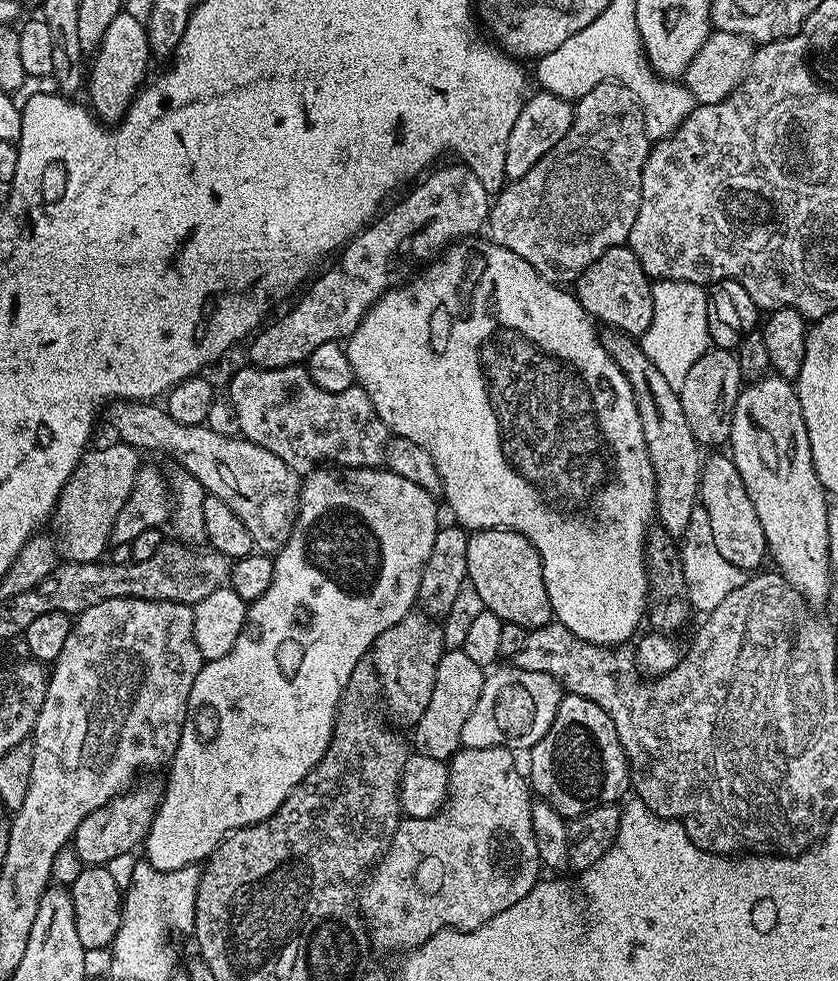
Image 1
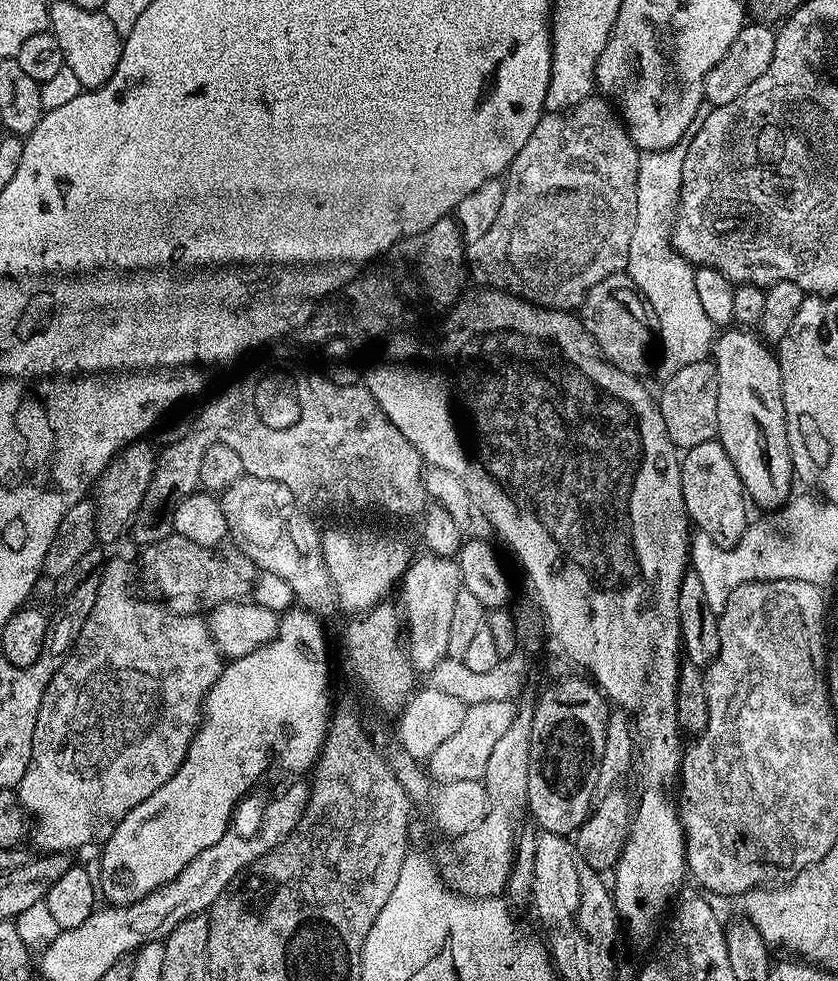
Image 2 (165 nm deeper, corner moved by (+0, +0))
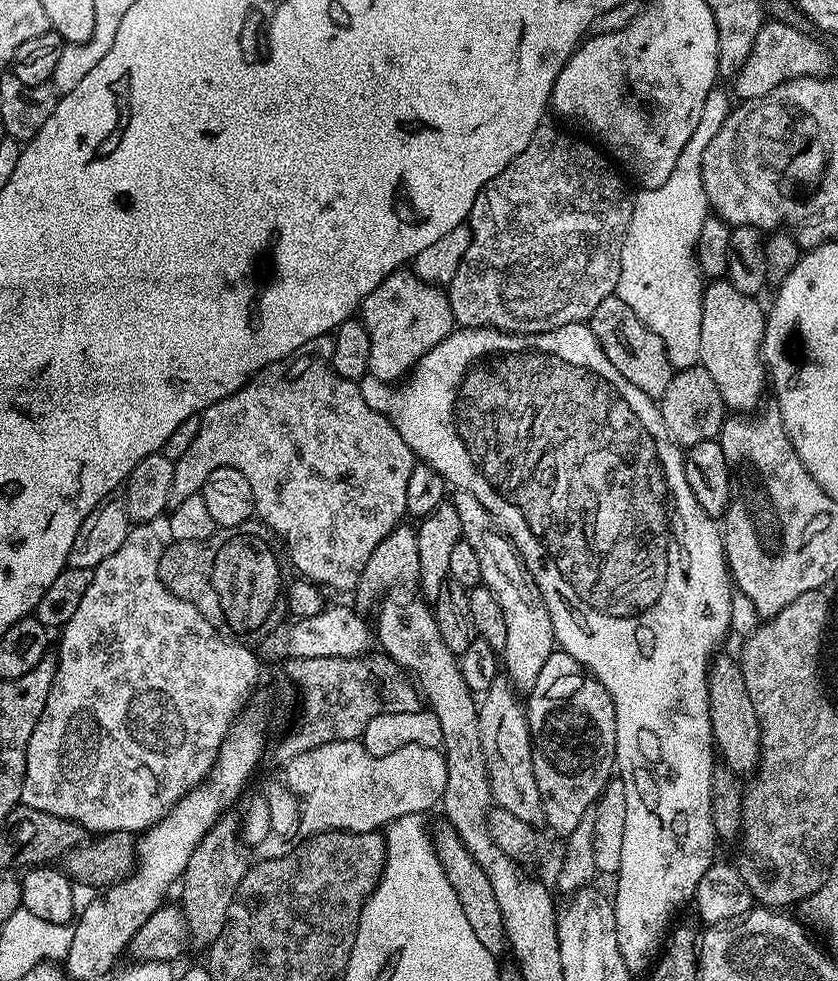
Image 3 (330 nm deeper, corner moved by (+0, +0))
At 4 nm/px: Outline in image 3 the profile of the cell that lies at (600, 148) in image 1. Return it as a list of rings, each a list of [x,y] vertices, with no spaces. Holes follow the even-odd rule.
[[[548,122],[541,123],[534,138],[530,138],[526,150],[522,150],[522,154],[515,156],[510,162],[510,166],[506,166],[506,170],[502,170],[502,174],[498,174],[498,178],[491,180],[478,194],[470,217],[472,241],[458,266],[458,274],[454,274],[454,278],[446,285],[448,301],[452,306],[452,318],[459,327],[496,328],[500,332],[517,334],[549,332],[558,330],[558,326],[570,326],[591,321],[594,310],[598,310],[598,306],[602,306],[602,302],[606,302],[606,298],[614,295],[622,266],[622,246],[632,217],[634,196],[631,191],[628,193],[628,188],[624,185],[625,177],[617,171],[613,161],[595,143],[592,144],[587,144],[584,140],[575,140],[574,137],[567,136],[566,133],[559,132],[556,128],[551,128]]]

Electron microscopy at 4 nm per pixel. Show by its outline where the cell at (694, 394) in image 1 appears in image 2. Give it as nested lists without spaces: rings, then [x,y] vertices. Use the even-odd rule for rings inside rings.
[[[711,359],[694,362],[691,366],[682,366],[678,374],[667,377],[663,381],[664,389],[658,392],[660,413],[666,422],[666,430],[677,449],[687,450],[702,442],[710,442],[718,436],[718,374],[715,363]]]

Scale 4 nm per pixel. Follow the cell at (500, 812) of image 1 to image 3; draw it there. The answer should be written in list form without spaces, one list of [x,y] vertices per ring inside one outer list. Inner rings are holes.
[[[461,488],[451,493],[450,502],[454,510],[458,510],[458,519],[462,522],[462,538],[470,542],[470,547],[474,549],[474,555],[478,558],[478,566],[482,569],[480,584],[488,588],[490,594],[494,594],[498,606],[502,606],[502,618],[506,618],[506,646],[502,653],[503,671],[517,692],[527,694],[532,691],[534,682],[538,682],[538,673],[541,672],[542,666],[546,666],[546,658],[550,658],[550,654],[557,647],[554,626],[550,622],[550,610],[546,610],[546,598],[542,598],[538,582],[534,582],[530,570],[526,570],[520,553],[516,551],[512,541],[500,531],[500,525],[492,517],[490,510],[486,510],[486,506],[482,506],[482,502],[478,502],[478,498],[470,494],[470,490]]]

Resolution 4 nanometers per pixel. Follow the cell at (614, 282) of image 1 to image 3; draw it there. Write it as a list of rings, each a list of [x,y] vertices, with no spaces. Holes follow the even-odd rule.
[[[615,294],[606,298],[606,302],[602,302],[598,310],[594,310],[590,327],[594,338],[598,338],[598,346],[602,346],[606,358],[614,362],[618,374],[622,374],[626,382],[634,382],[634,386],[638,386],[642,394],[653,398],[666,394],[666,386],[670,386],[674,371],[666,354],[666,346],[662,338],[658,338],[658,334],[654,334],[654,330],[650,330],[650,326],[646,326],[642,318],[638,318],[638,314],[630,310],[630,306],[626,306],[626,302],[622,302]]]

